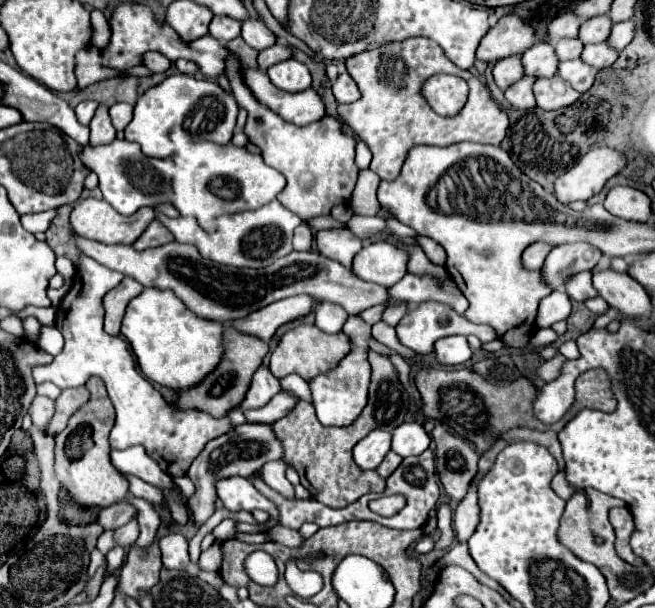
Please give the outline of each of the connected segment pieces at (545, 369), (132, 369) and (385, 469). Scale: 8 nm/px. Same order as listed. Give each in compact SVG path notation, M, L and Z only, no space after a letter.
M557 353L553 359L545 361L545 363L539 367L539 377L545 382L551 382L553 379L557 379L565 361L567 361L567 359L565 359L561 353Z
M79 255L71 289L57 307L55 325L65 337L65 347L51 365L35 367L33 377L35 383L51 381L59 389L85 385L91 375L101 377L117 411L117 421L111 431L111 447L121 451L133 445L143 445L147 455L155 459L167 475L185 477L187 469L203 451L203 447L211 439L233 431L235 425L229 417L217 419L197 409L177 409L173 403L167 403L163 395L137 371L127 341L123 337L113 337L103 331L103 295L117 287L121 279L121 273L99 265L87 255Z
M389 451L389 453L387 453L387 457L383 459L381 467L377 469L377 473L379 473L381 477L385 477L385 479L387 479L387 477L389 477L397 467L399 467L399 463L401 463L401 461L403 461L403 457L399 457L395 451Z

